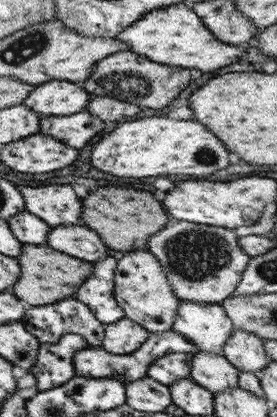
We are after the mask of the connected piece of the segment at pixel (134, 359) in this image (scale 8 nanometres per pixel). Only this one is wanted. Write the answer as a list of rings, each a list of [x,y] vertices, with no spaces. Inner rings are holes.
[[[171,330],[151,335],[135,353],[118,355],[101,348],[101,346],[90,346],[76,352],[74,362],[76,376],[83,378],[121,378],[127,386],[130,382],[147,376],[150,365],[163,355],[182,353],[191,353],[194,355],[197,352],[199,350],[191,340],[185,338],[183,335],[177,335],[177,332]]]

